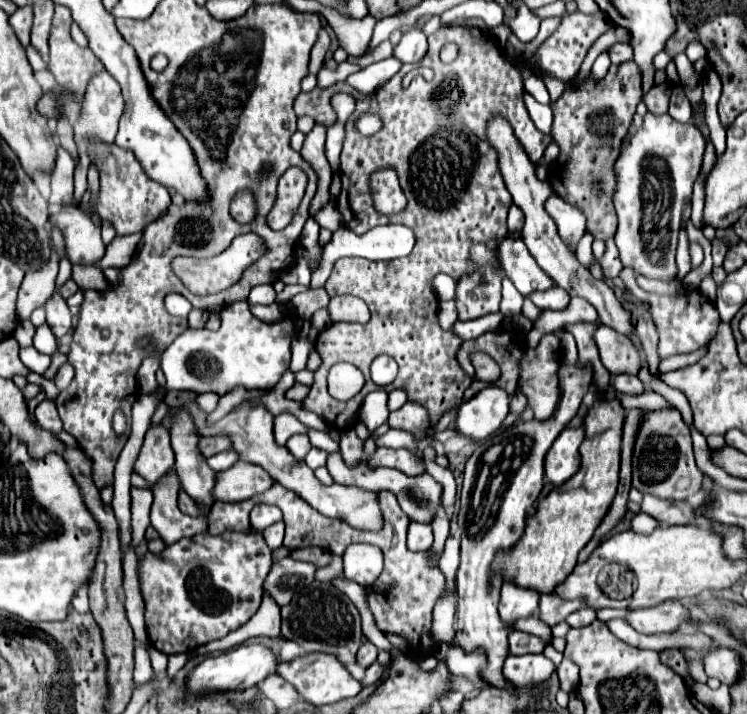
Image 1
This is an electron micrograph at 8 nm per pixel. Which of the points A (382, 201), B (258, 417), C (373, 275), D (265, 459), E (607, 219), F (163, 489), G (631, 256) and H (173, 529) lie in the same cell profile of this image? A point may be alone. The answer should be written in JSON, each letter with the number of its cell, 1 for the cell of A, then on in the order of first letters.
{"A":1,"B":2,"C":3,"D":2,"E":4,"F":5,"G":6,"H":5}

